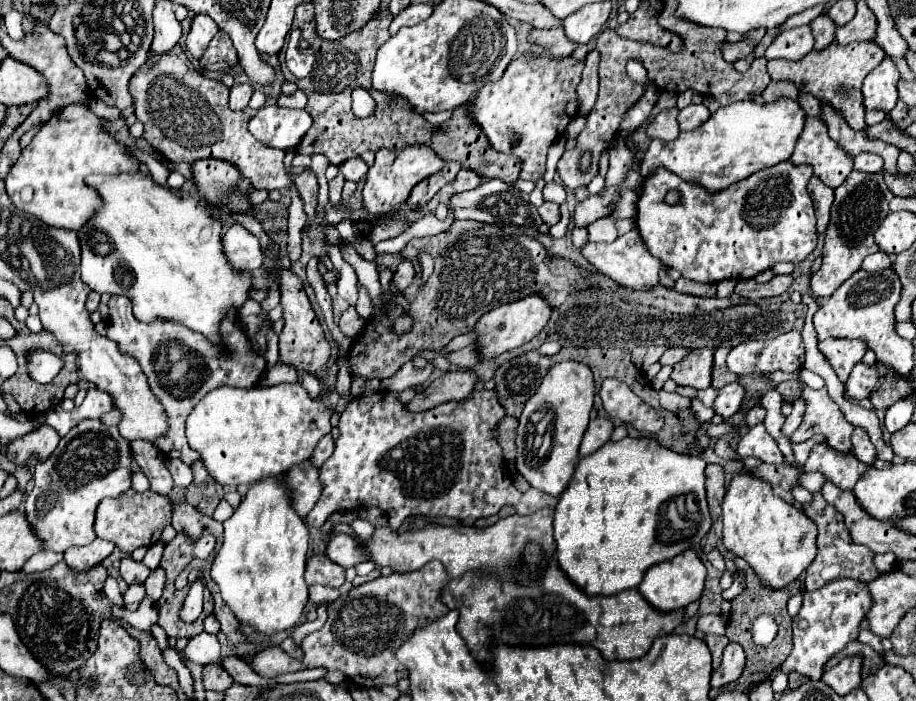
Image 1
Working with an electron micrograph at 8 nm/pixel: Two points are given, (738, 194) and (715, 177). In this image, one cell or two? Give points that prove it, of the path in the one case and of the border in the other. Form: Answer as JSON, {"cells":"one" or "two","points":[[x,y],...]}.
{"cells":"two","points":[[699,188],[702,188],[704,192],[714,195],[730,188],[731,185],[738,184],[739,181],[747,180],[748,177]]}

